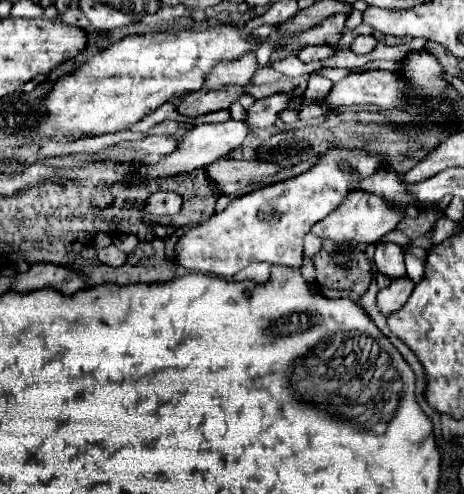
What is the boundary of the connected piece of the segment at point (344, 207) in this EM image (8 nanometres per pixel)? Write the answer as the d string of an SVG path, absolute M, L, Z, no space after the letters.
M352 192L348 200L344 200L338 210L334 210L330 216L326 216L324 220L320 220L318 224L314 224L312 234L318 238L330 238L336 242L342 240L356 240L356 242L364 242L364 244L376 244L384 234L392 232L394 226L404 218L402 212L394 212L390 208L390 204L374 194L368 192Z

